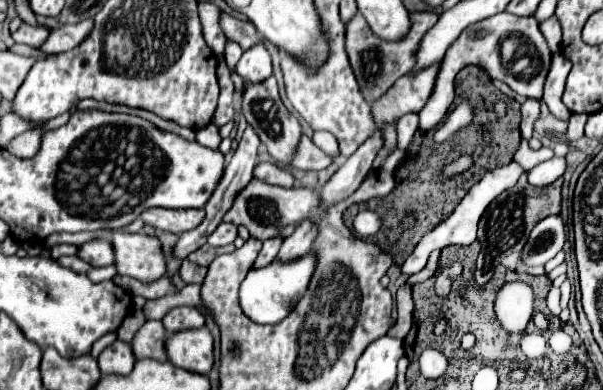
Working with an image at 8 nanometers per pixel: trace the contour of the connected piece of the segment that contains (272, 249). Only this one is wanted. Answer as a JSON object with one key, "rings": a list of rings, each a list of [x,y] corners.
{"rings":[[[283,237],[265,239],[265,241],[263,241],[263,249],[261,249],[261,253],[259,253],[259,257],[257,257],[257,261],[255,261],[253,267],[263,267],[263,265],[271,263],[271,261],[277,257],[277,253],[279,253],[281,243],[283,243]]]}

